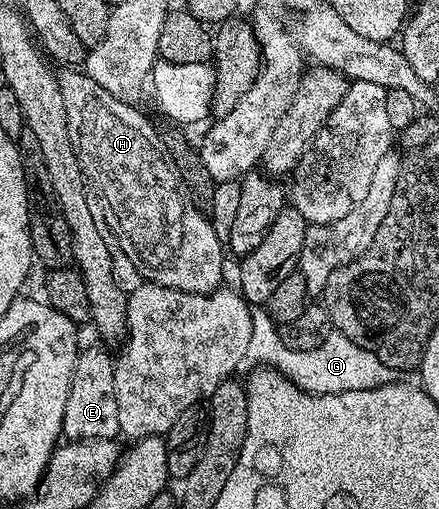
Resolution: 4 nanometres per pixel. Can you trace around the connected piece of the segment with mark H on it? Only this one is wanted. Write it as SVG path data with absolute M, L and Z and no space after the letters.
M64 68L59 71L58 77L62 101L66 104L66 124L70 128L70 140L76 149L78 164L91 189L104 203L104 225L116 237L122 252L130 256L141 279L194 294L209 294L219 290L225 281L225 247L214 232L211 221L201 217L188 201L174 159L165 152L160 142L160 130L152 127L151 120L142 111L136 110L138 108L135 105L116 99L85 72Z

